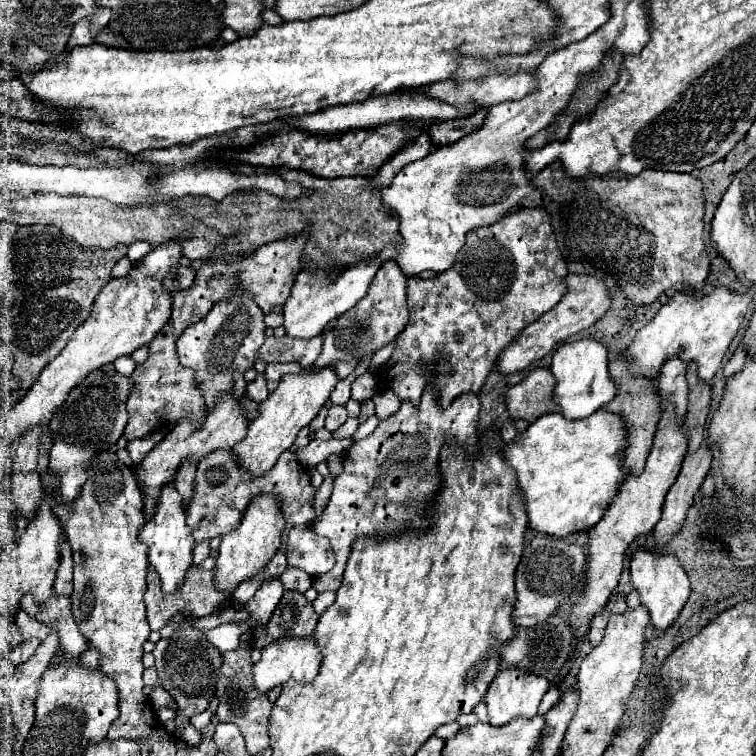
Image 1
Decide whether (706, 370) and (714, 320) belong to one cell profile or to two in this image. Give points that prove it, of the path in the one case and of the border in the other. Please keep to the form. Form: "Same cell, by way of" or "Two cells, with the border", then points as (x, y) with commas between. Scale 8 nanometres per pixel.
Same cell, by way of (719, 353)

